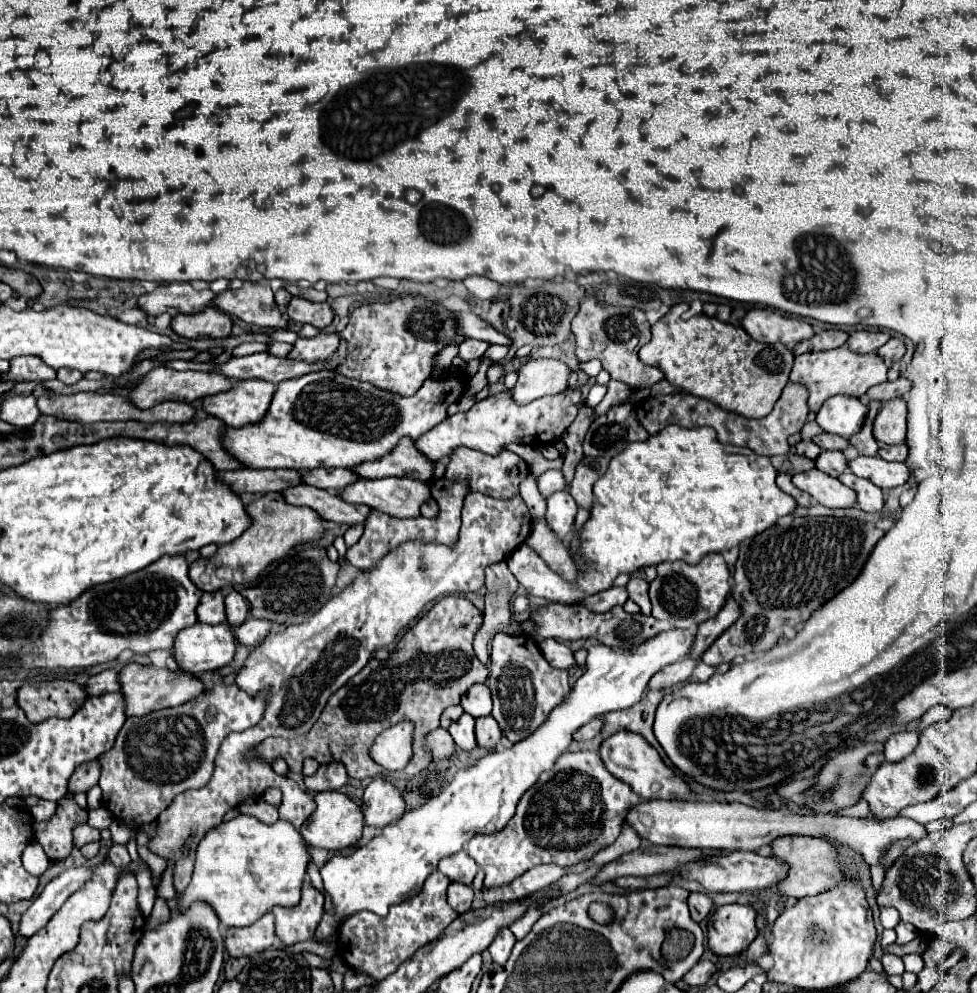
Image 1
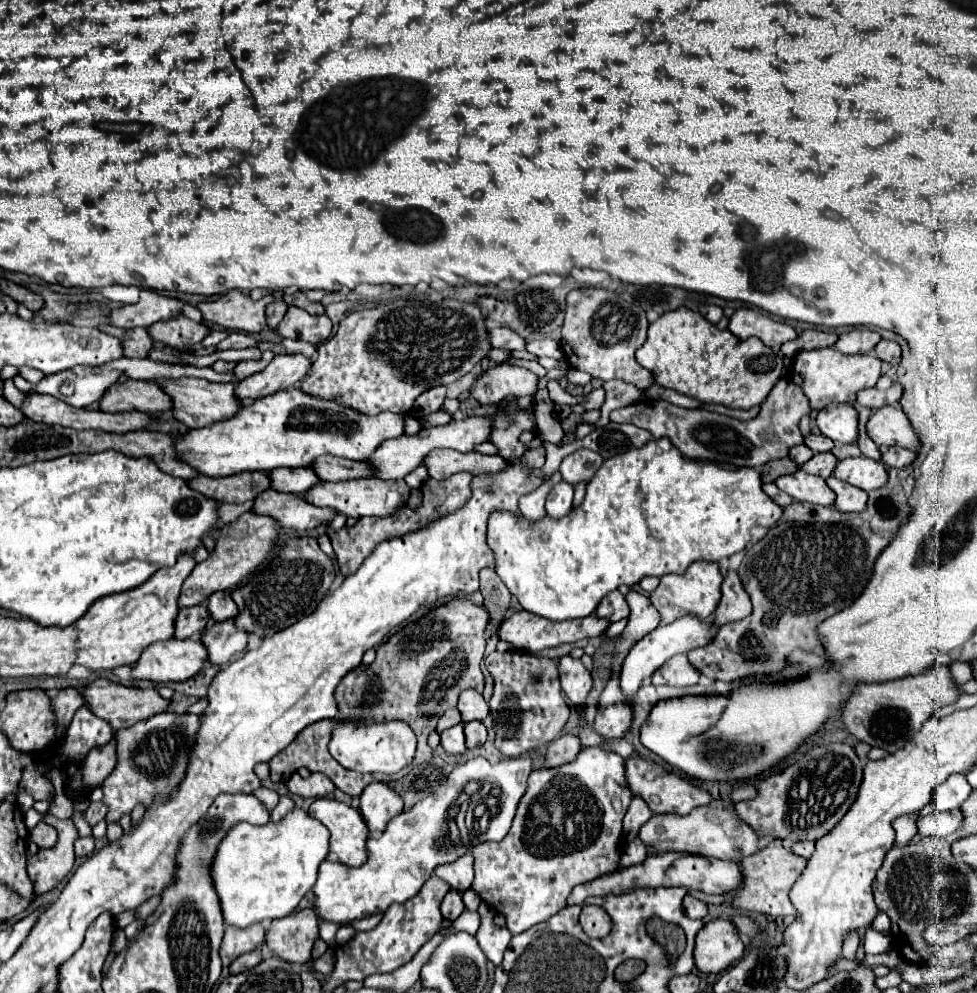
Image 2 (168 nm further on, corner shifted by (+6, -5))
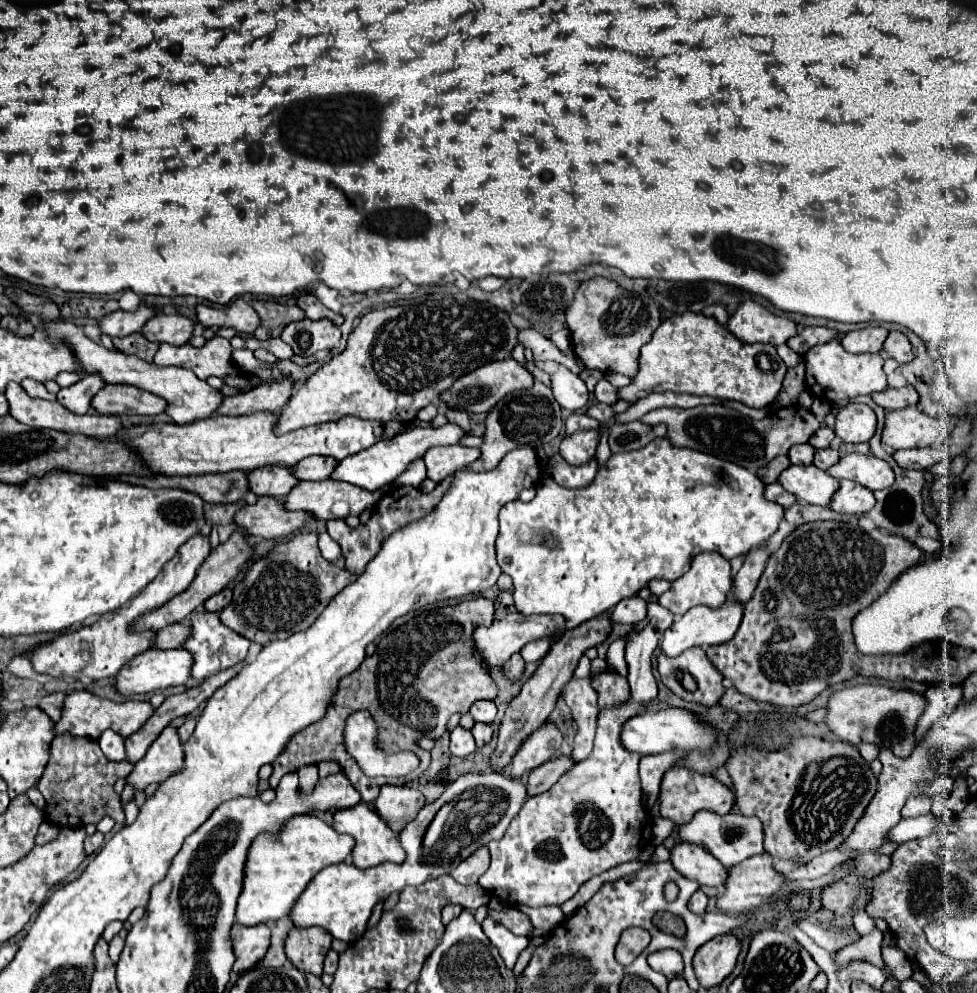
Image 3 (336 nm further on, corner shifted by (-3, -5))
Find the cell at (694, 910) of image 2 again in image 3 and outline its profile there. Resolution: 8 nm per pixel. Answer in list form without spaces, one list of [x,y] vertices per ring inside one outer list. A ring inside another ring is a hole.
[[[696,890],[688,902],[688,908],[694,912],[694,914],[704,914],[706,912],[706,902],[708,902],[708,896],[702,892],[702,890]]]

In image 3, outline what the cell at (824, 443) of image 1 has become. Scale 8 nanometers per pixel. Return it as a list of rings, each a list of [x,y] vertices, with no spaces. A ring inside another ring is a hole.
[[[822,426],[822,428],[816,430],[816,434],[812,434],[812,438],[808,440],[808,444],[812,444],[816,450],[820,450],[820,448],[828,448],[832,440],[834,440],[834,430]]]

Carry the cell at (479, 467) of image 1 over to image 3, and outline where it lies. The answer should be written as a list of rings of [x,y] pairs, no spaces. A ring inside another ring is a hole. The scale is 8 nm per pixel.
[[[434,446],[424,454],[428,478],[432,482],[442,482],[446,476],[454,474],[460,468],[470,466],[474,460],[480,458],[478,448],[464,448],[464,446]]]

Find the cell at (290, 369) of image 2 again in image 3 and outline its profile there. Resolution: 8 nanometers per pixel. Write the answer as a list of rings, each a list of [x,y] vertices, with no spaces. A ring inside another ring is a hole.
[[[282,376],[278,382],[266,382],[246,394],[234,394],[234,396],[224,398],[216,412],[224,414],[224,416],[278,412],[288,402],[290,390],[292,390],[290,378]]]

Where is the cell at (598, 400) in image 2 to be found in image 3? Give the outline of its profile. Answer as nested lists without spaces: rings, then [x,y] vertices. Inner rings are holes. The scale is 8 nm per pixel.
[[[684,312],[670,316],[656,328],[652,340],[642,348],[638,374],[630,386],[620,388],[620,396],[622,400],[636,402],[638,398],[644,398],[652,392],[670,390],[676,394],[718,396],[724,400],[742,402],[752,408],[764,408],[776,400],[786,370],[786,364],[772,344],[740,342],[714,318]]]

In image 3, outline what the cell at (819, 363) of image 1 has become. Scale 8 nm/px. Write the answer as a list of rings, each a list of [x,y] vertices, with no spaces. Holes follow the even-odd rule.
[[[832,340],[814,346],[806,352],[806,388],[830,402],[830,390],[838,398],[856,398],[860,394],[874,394],[886,390],[886,374],[882,370],[884,360],[880,354],[850,354],[842,348],[840,340]]]

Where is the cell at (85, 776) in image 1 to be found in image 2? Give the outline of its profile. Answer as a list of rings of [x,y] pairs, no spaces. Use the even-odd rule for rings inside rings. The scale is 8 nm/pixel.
[[[115,740],[107,746],[93,748],[91,754],[81,762],[81,780],[85,786],[99,786],[115,768]]]

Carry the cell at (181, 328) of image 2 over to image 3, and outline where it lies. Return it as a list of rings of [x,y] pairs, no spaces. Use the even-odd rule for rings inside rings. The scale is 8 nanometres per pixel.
[[[156,314],[140,330],[144,338],[182,346],[192,338],[192,320],[182,314]]]

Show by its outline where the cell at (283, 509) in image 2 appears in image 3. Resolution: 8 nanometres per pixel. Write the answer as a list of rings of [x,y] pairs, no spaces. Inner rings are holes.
[[[258,498],[254,506],[244,506],[234,514],[234,524],[246,536],[260,536],[266,540],[282,538],[302,528],[310,516],[306,512],[288,512],[276,498]]]

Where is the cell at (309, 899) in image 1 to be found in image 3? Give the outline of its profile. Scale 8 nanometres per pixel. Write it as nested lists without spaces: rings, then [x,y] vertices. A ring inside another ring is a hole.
[[[292,928],[286,938],[286,956],[302,972],[322,976],[322,964],[330,950],[330,934],[320,928]]]

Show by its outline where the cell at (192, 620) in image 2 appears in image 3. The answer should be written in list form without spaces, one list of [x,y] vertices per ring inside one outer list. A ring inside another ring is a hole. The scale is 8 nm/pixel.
[[[170,624],[160,632],[156,632],[152,648],[160,648],[160,650],[180,648],[186,638],[188,638],[188,624]]]

